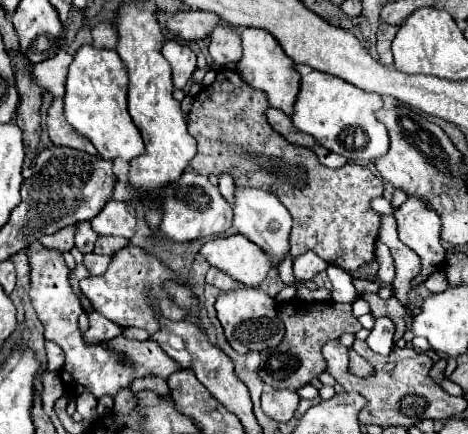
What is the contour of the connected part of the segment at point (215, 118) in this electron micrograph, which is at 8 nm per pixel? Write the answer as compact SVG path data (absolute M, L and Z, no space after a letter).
M217 71L215 83L211 87L205 87L195 97L193 109L187 117L187 129L197 141L197 155L191 159L189 169L205 177L227 171L233 175L235 185L257 185L261 189L275 193L293 217L293 227L289 235L289 253L293 257L305 251L315 251L327 263L337 265L349 273L361 269L373 259L373 243L379 235L381 215L371 207L371 201L373 197L383 195L383 181L375 177L367 167L361 167L351 161L339 169L329 169L321 165L313 151L291 145L281 135L277 135L277 131L271 125L267 125L265 109L269 109L265 93L253 89L251 85L245 85L237 71Z

